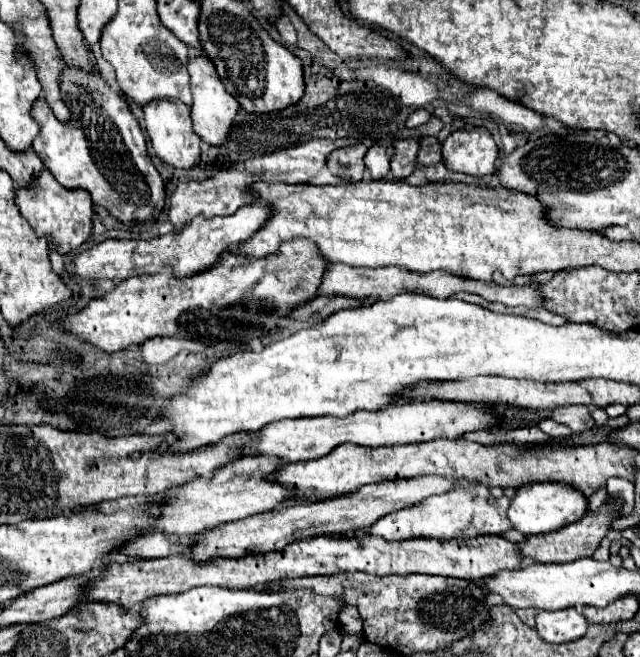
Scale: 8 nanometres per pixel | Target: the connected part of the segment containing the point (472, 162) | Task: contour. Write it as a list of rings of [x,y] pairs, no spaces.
[[[483,127],[459,129],[451,133],[441,145],[441,155],[447,169],[473,177],[491,175],[499,157],[491,133]]]

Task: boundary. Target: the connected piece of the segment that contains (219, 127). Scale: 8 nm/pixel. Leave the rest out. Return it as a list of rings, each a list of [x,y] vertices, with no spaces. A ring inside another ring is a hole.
[[[189,47],[191,59],[189,59],[189,75],[191,75],[191,89],[193,89],[193,107],[191,107],[191,117],[193,117],[193,127],[195,133],[211,147],[223,147],[229,141],[233,119],[239,111],[239,103],[235,97],[231,97],[225,89],[225,85],[219,81],[219,75],[215,73],[215,67],[207,57],[201,57],[197,49]]]

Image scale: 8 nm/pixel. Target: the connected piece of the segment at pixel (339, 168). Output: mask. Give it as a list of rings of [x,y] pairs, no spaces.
[[[363,143],[337,149],[335,153],[329,155],[327,167],[331,169],[331,173],[335,173],[341,179],[363,179],[365,153],[367,153],[367,147]]]

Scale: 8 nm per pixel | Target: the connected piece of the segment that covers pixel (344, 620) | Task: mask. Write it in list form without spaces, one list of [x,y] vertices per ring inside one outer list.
[[[343,607],[339,617],[341,617],[341,627],[345,633],[361,633],[363,631],[363,623],[361,623],[361,617],[355,607]]]

